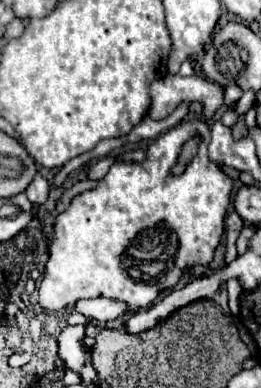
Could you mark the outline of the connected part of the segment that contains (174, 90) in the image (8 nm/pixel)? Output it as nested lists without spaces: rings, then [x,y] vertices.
[[[166,76],[154,82],[150,96],[152,120],[164,120],[180,106],[180,102],[202,102],[206,120],[212,120],[212,116],[222,108],[222,86],[200,76]]]

